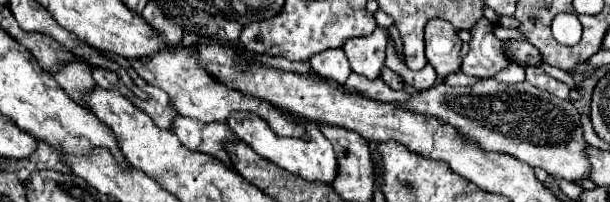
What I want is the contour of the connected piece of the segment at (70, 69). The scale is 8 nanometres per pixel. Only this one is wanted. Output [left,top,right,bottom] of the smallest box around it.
[53,61,95,107]

